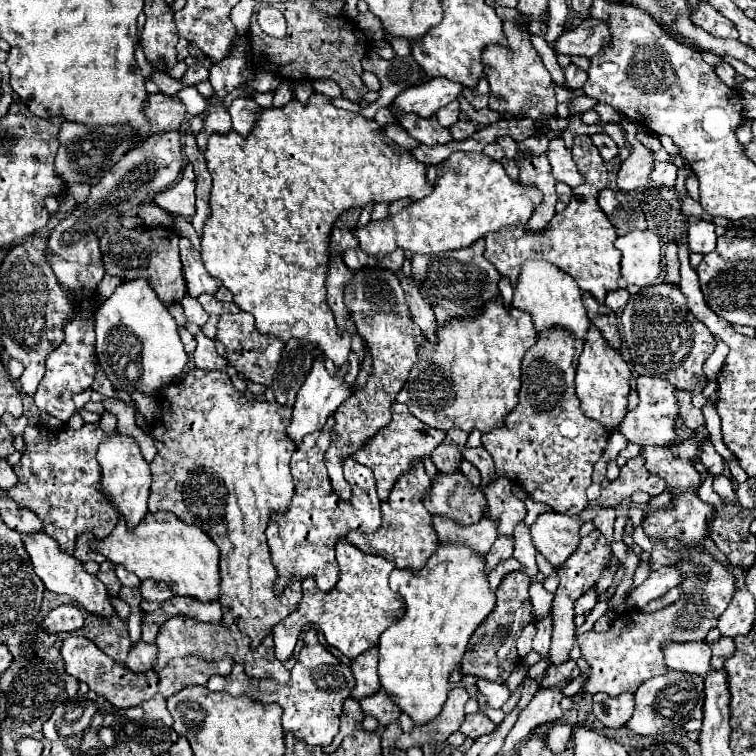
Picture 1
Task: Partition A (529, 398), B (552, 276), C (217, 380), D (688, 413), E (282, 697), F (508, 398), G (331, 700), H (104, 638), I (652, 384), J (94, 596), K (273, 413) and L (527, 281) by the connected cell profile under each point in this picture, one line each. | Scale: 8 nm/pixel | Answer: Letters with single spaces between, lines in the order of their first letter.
A
B L
C K
D
E G
F
H
I
J

